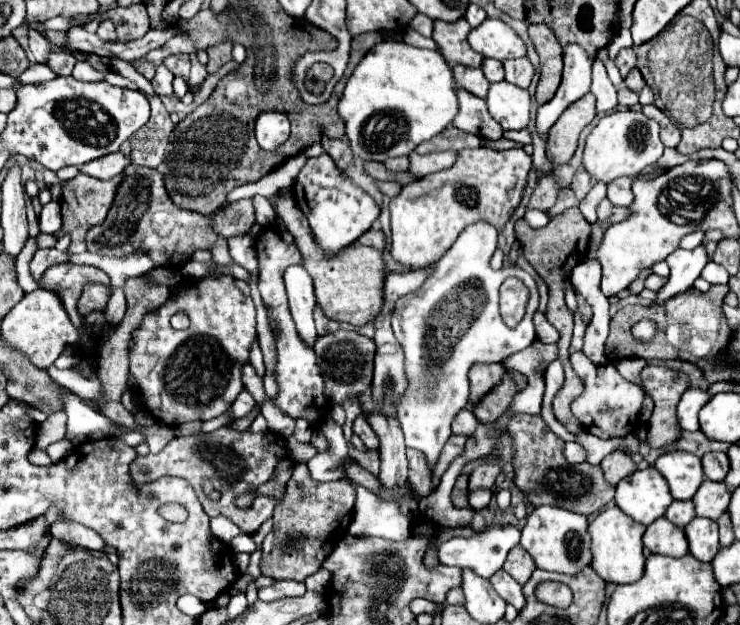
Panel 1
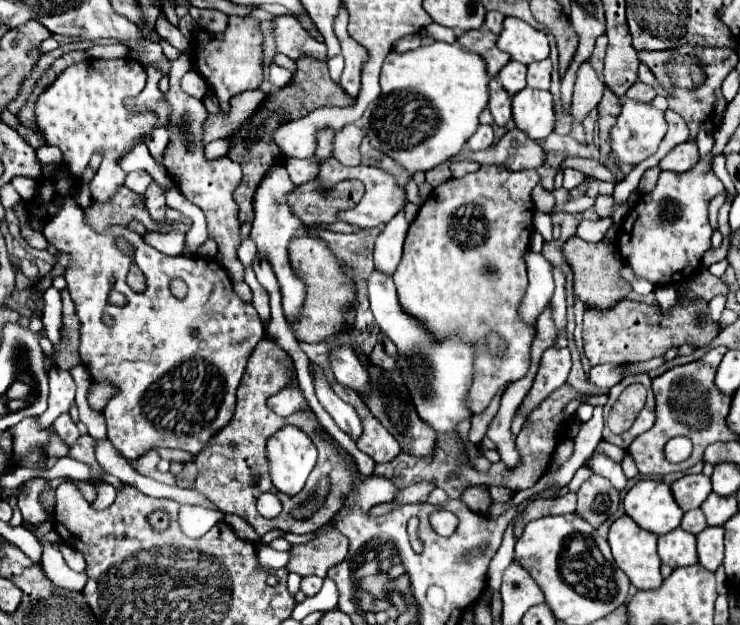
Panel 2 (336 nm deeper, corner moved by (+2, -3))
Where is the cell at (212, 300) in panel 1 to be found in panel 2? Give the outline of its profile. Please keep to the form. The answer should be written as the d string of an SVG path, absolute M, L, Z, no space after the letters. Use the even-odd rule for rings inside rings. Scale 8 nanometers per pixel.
M74 198L64 202L60 214L52 218L52 222L46 222L42 232L48 244L52 244L58 252L66 252L70 256L70 266L66 268L64 276L68 280L68 290L82 324L80 358L94 378L98 378L100 382L112 380L120 388L120 392L104 408L104 418L108 422L108 440L128 460L136 460L154 448L180 448L196 456L206 446L206 442L216 432L220 432L234 416L236 388L254 346L260 338L264 338L264 324L256 308L236 296L232 280L216 260L194 256L166 256L148 246L136 232L128 230L126 226L110 226L104 234L98 234L86 222L84 212L76 206ZM118 236L136 246L132 258L124 256L114 246L114 240ZM130 266L138 266L146 274L148 290L144 294L136 294L128 288L126 274ZM110 278L114 278L116 282L110 284ZM176 278L184 280L188 286L188 294L182 300L174 298L168 288L168 284ZM112 290L126 296L124 306L110 304L108 296ZM102 316L110 316L112 324L104 324Z

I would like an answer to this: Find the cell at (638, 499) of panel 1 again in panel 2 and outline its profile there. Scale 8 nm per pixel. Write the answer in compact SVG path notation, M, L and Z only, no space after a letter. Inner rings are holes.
M642 480L632 486L624 498L624 508L636 524L658 536L678 528L684 516L670 486L654 480Z

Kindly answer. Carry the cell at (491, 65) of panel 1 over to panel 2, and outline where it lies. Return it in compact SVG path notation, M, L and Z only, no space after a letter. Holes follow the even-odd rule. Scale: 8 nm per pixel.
M508 62L502 70L500 70L500 80L502 80L502 86L506 88L506 92L510 96L518 94L520 90L526 88L526 66L520 64L520 62Z

